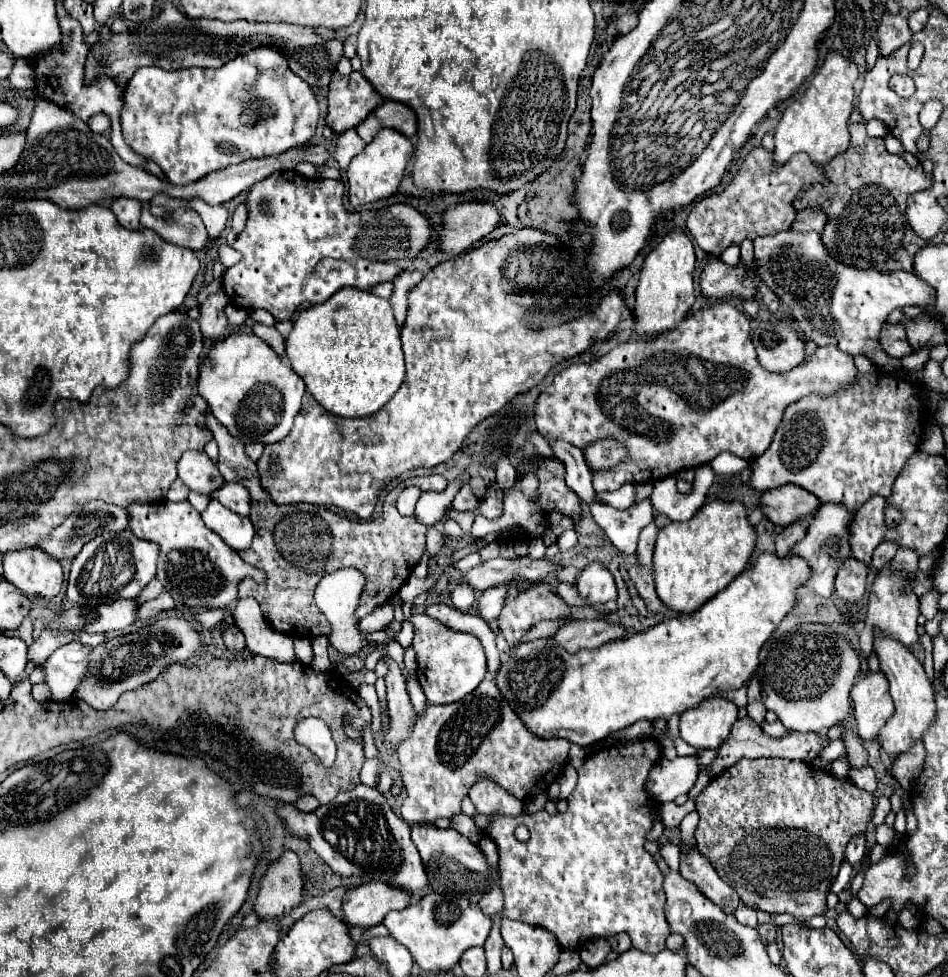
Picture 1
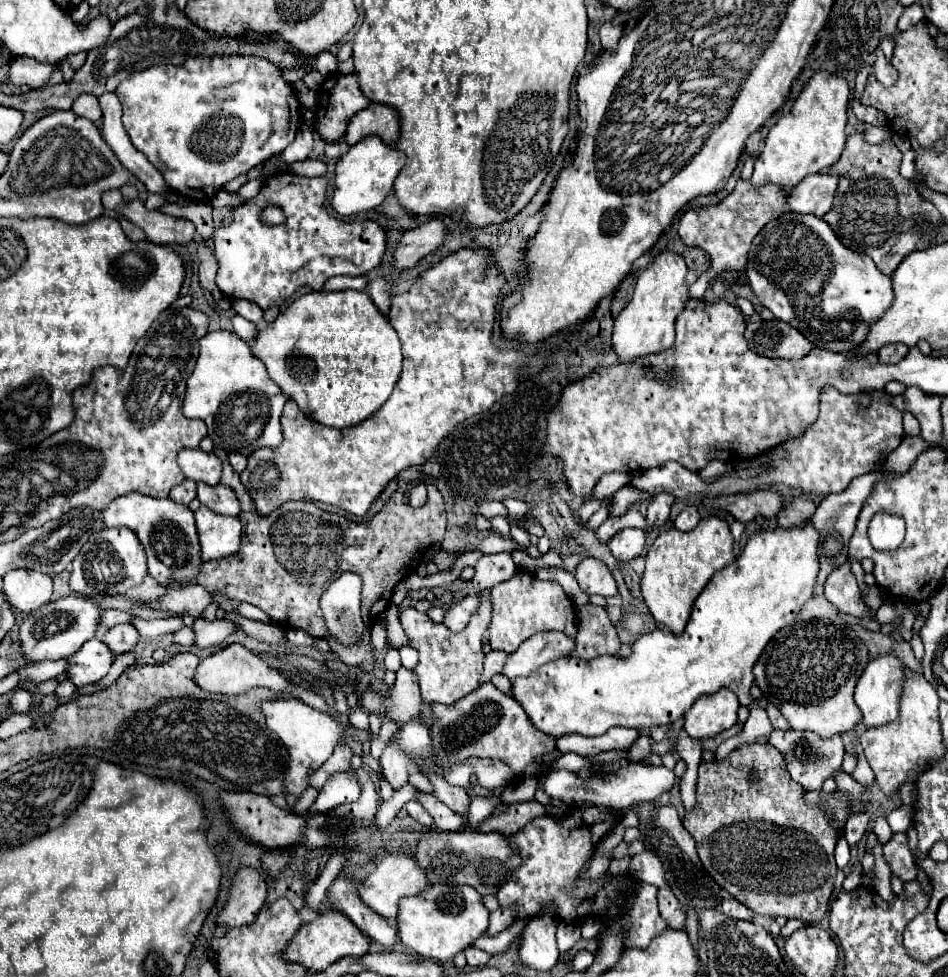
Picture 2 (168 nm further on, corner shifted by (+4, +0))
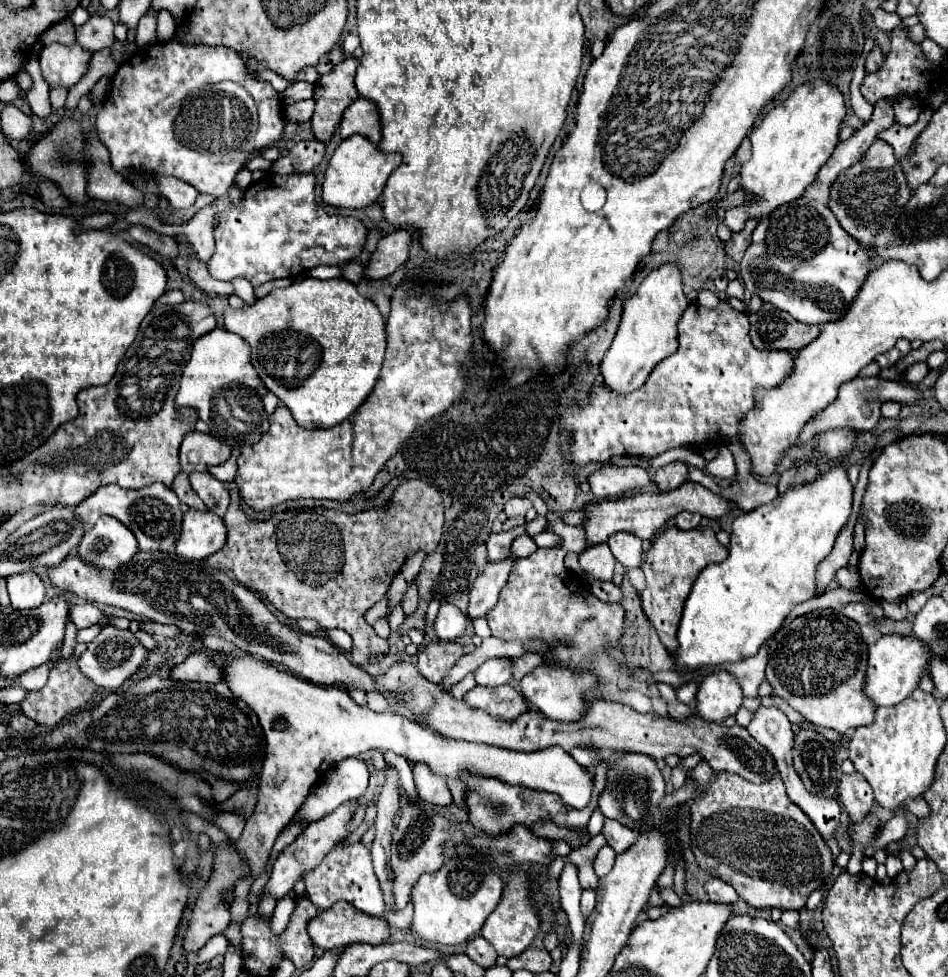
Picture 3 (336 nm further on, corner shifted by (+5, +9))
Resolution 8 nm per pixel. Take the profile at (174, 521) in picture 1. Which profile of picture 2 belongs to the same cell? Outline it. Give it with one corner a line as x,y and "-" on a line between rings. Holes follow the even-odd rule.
137,492
123,494
115,498
105,510
103,510
105,526
125,526
137,532
145,552
147,552
147,564
149,574
161,582
163,586
191,586
197,582
197,576
201,572
201,544
197,536
194,513
185,504
178,504
165,498
151,498

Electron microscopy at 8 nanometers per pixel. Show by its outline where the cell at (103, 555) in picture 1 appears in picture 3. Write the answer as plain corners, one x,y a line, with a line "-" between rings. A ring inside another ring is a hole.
100,517
78,545
78,555
84,561
110,571
128,563
136,551
138,543
134,533
112,517

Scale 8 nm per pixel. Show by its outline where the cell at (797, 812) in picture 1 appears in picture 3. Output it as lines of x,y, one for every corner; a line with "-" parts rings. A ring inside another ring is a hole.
720,773
708,789
692,801
692,853
698,865
712,877
732,885
736,893
756,909
802,909
808,895
818,889
834,867
830,849
816,831
808,815
800,811
786,795
784,783
776,773
772,781
754,785
738,775

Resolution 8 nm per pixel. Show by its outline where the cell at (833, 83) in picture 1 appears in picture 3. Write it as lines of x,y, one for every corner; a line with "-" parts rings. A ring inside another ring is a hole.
804,83
782,105
774,107
764,117
762,125
750,133
752,157
740,167
740,189
748,191
754,201
730,207
724,217
726,227
732,233
742,231
748,219
762,219
776,207
802,197
838,145
838,131
844,115
844,97
836,87
828,87
828,83

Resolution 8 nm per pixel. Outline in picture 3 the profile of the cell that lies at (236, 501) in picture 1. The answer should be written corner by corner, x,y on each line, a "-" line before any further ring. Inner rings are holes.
190,473
188,477
190,477
190,485
192,485
194,493
204,501
208,511
216,513
218,517
224,517
224,513
230,505
230,495
228,495
224,483
220,483
218,479
214,479
208,473

